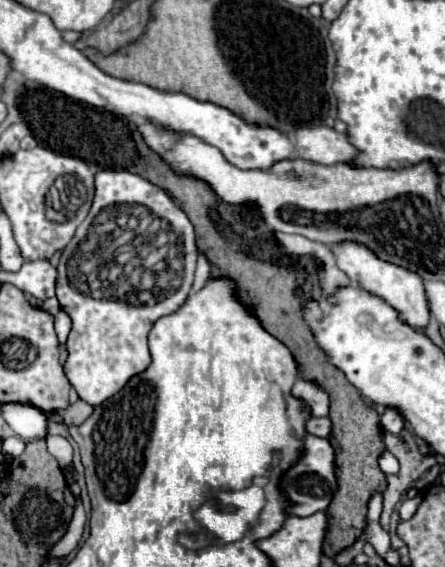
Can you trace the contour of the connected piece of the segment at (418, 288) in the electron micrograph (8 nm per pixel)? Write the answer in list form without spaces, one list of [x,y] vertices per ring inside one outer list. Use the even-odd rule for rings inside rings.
[[[355,241],[333,243],[331,251],[337,257],[337,267],[341,271],[345,271],[345,275],[351,279],[351,283],[357,283],[359,287],[363,287],[365,291],[369,291],[373,295],[381,295],[381,299],[385,299],[393,309],[399,311],[401,321],[409,323],[411,327],[415,327],[415,329],[427,327],[429,305],[427,305],[427,299],[425,299],[423,281],[417,273],[413,273],[405,267],[399,267],[395,263],[381,261],[367,245],[361,245],[361,243],[355,243]]]

